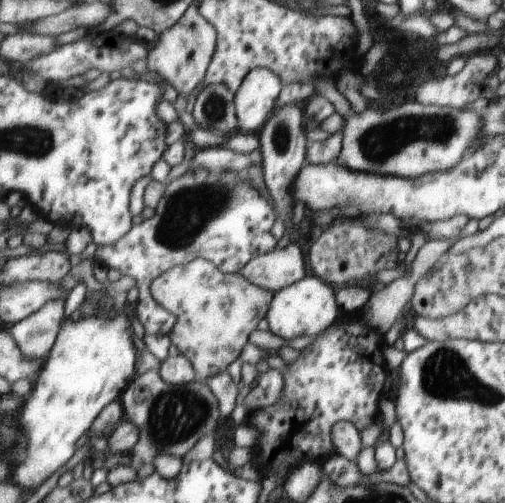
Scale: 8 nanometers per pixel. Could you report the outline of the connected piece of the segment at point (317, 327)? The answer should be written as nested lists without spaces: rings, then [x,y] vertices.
[[[308,275],[300,281],[273,293],[268,313],[264,319],[268,322],[268,331],[282,337],[282,339],[296,339],[300,335],[314,337],[324,331],[338,317],[338,303],[336,291],[329,283],[324,283],[318,276]]]

